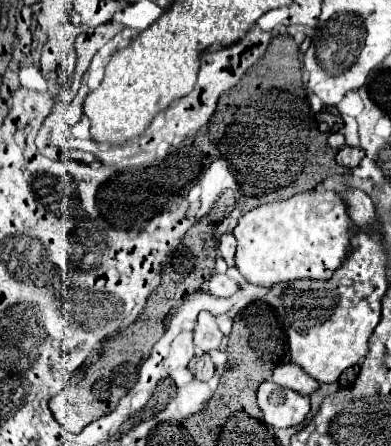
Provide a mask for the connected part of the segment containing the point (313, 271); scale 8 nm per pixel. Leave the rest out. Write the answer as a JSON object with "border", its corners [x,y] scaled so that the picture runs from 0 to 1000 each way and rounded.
{"border":[[[783,428],[726,451],[675,455],[634,473],[629,482],[619,482],[604,513],[593,518],[598,531],[609,536],[604,599],[629,630],[670,643],[691,643],[701,635],[737,635],[777,621],[844,626],[844,617],[875,594],[895,558],[895,545],[890,545],[895,509],[900,509],[900,496],[885,482],[885,464],[854,428]]]}

